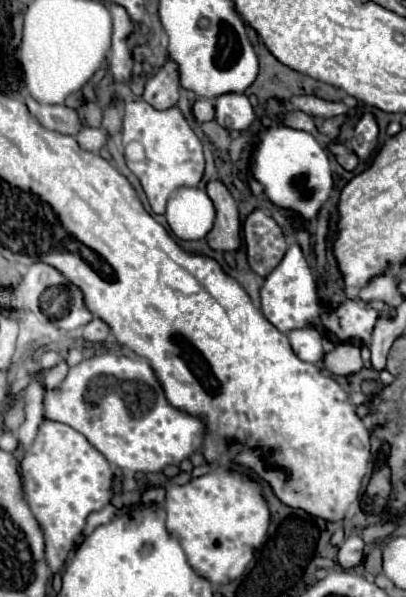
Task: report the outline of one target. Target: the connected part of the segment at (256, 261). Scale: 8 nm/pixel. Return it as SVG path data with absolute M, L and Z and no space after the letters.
M253 211L247 217L243 225L243 239L249 267L261 277L267 277L287 251L287 239L281 227L263 211Z

